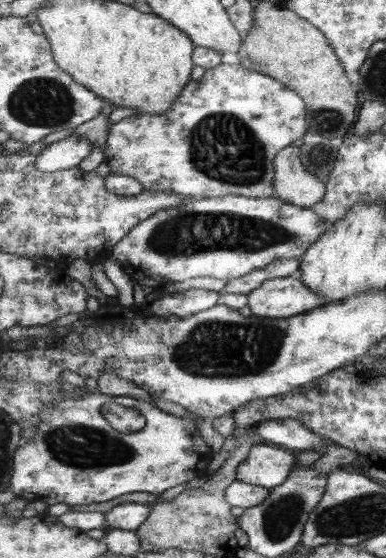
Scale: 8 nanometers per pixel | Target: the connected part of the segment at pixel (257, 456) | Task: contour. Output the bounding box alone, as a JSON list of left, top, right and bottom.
[237,442,296,489]

